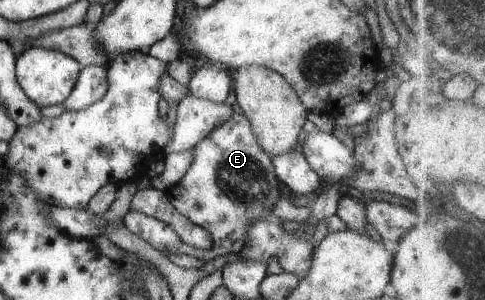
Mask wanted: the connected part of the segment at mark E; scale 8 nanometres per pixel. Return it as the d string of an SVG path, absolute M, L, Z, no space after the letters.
M235 108L233 116L229 120L207 133L197 144L191 147L190 151L192 152L193 160L184 177L174 187L167 189L165 192L169 202L178 213L194 222L194 225L210 233L212 245L206 249L198 249L188 245L180 239L176 230L170 225L134 210L129 210L126 213L123 224L128 228L127 231L136 233L138 237L148 241L152 247L160 250L164 255L166 252L178 252L179 254L188 254L193 258L208 262L215 257L220 257L220 255L239 253L245 246L247 229L251 226L251 223L257 220L264 212L272 210L278 200L279 192L281 191L279 189L280 181L272 167L271 157L258 143L248 118L237 108Z

